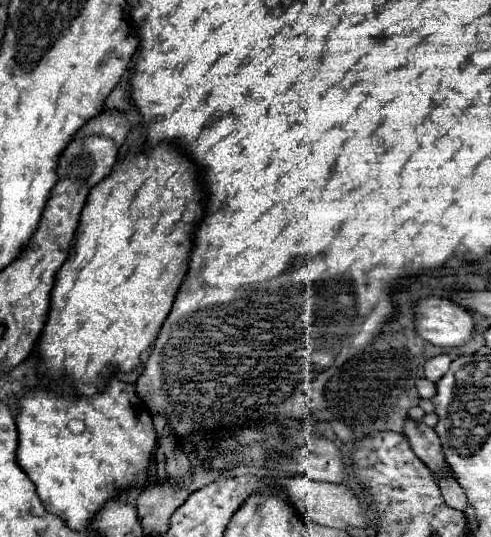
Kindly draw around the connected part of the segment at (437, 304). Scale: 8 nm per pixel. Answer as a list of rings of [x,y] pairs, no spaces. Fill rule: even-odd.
[[[422,297],[414,313],[420,339],[440,347],[460,347],[474,335],[472,315],[444,297]]]

